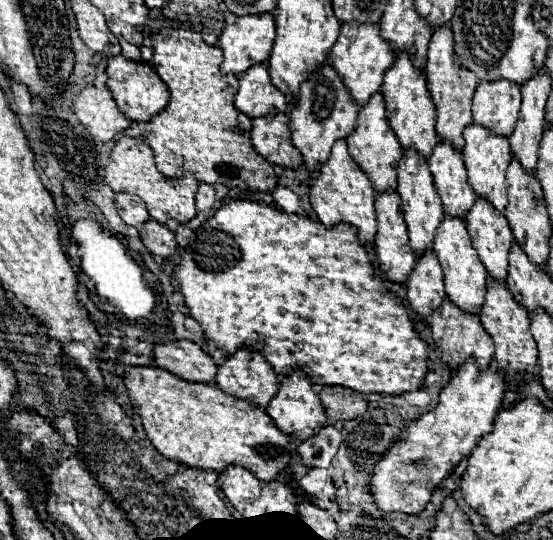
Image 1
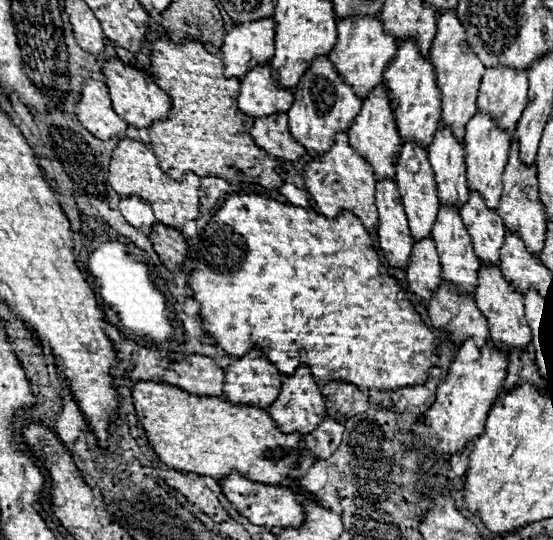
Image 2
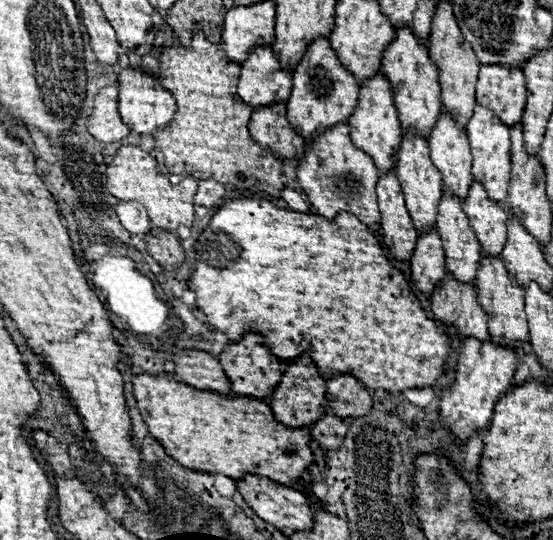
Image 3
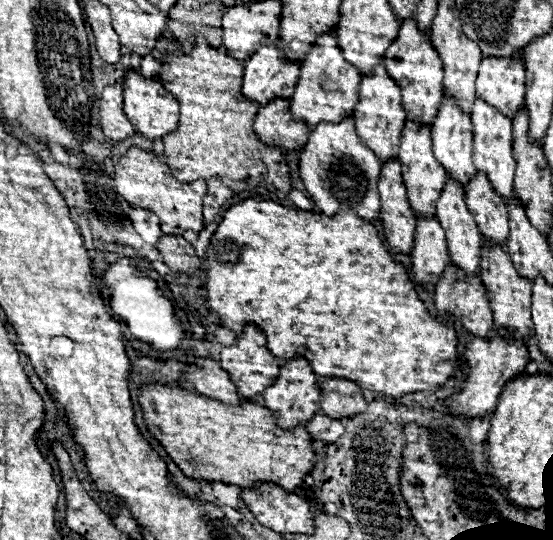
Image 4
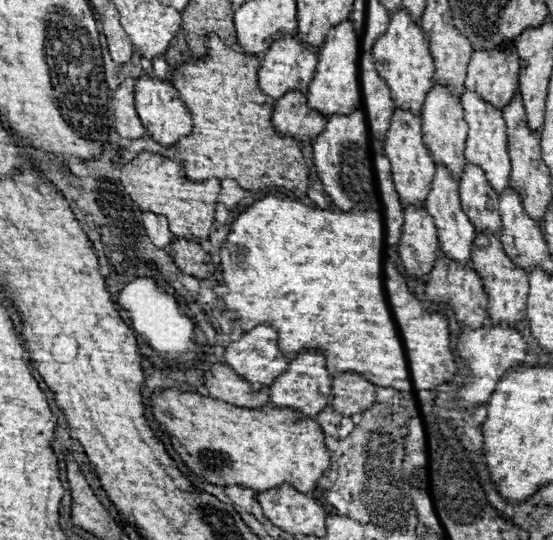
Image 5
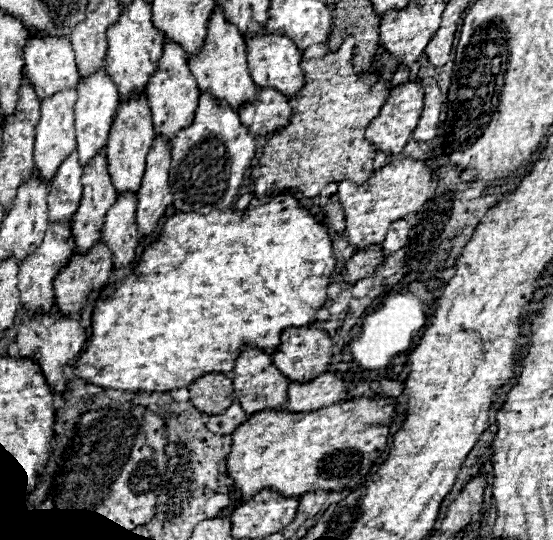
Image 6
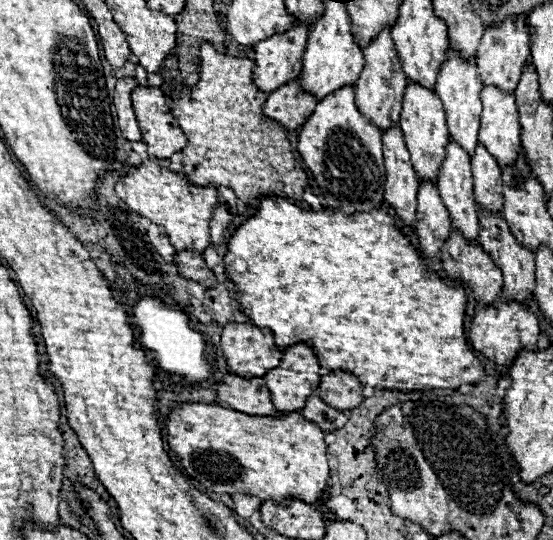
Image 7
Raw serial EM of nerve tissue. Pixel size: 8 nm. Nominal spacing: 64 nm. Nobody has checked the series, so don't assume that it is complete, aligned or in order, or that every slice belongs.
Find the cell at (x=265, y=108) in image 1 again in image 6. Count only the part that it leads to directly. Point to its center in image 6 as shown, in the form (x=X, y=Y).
(x=274, y=63)

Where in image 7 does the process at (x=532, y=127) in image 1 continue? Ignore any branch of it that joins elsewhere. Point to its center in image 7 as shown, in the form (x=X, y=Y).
(x=549, y=26)

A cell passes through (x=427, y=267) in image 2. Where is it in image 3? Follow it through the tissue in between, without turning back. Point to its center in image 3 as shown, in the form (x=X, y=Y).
(x=428, y=267)

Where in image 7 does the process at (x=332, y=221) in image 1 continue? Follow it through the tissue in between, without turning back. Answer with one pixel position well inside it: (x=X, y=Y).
(x=343, y=150)

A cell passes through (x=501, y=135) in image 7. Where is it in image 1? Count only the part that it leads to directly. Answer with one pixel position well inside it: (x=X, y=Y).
(x=486, y=156)

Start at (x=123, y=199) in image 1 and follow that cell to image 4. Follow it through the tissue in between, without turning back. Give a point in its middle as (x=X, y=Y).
(x=147, y=225)

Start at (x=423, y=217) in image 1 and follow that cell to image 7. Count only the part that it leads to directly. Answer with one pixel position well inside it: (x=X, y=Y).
(x=423, y=123)

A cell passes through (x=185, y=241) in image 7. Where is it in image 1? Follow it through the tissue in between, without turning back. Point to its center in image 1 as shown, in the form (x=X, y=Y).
(x=131, y=168)

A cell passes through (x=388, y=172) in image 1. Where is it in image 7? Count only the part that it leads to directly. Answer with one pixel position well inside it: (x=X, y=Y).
(x=380, y=91)

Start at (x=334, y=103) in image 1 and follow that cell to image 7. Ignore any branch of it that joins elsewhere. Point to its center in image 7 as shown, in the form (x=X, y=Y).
(x=332, y=60)

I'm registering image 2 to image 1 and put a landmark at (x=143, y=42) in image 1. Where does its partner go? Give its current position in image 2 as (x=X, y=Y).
(x=136, y=44)

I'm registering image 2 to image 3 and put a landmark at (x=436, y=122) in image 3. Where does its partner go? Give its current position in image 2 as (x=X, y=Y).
(x=437, y=121)

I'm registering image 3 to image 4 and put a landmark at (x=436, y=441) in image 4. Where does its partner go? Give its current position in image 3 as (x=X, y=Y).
(x=438, y=445)

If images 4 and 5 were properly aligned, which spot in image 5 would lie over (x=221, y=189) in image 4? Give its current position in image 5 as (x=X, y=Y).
(x=233, y=187)

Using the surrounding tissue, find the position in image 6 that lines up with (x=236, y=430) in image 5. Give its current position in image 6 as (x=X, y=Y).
(x=324, y=431)

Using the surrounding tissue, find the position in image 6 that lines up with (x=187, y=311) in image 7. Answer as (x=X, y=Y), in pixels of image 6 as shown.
(x=365, y=311)

